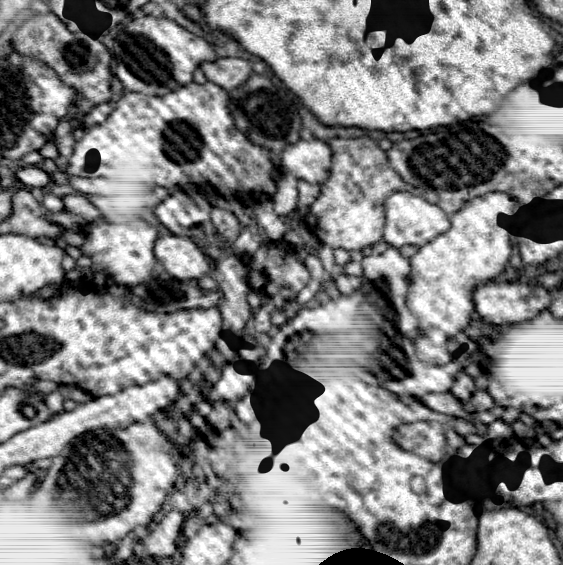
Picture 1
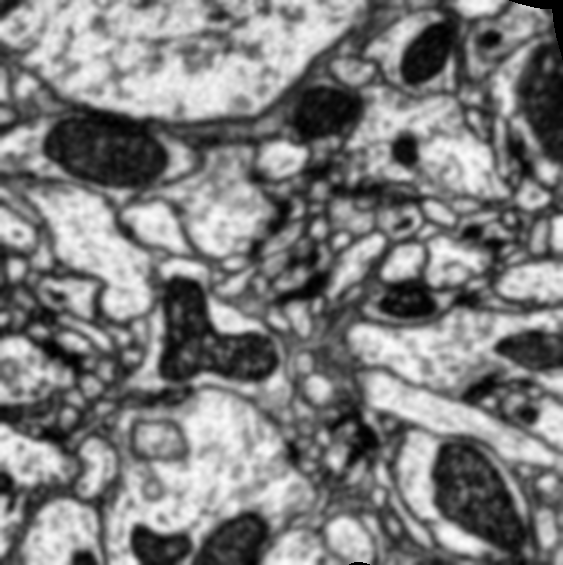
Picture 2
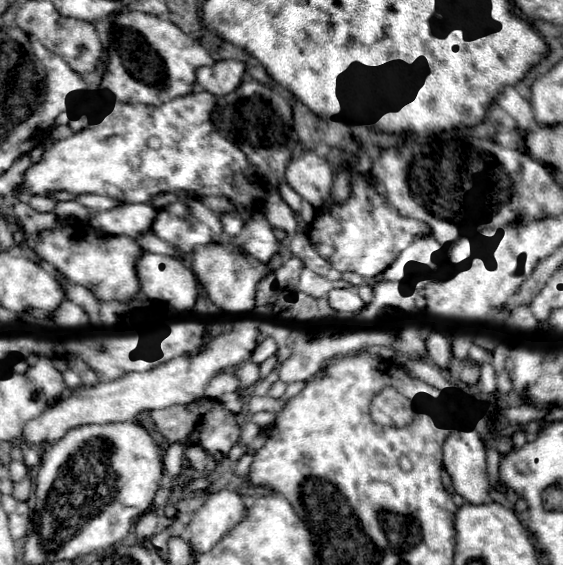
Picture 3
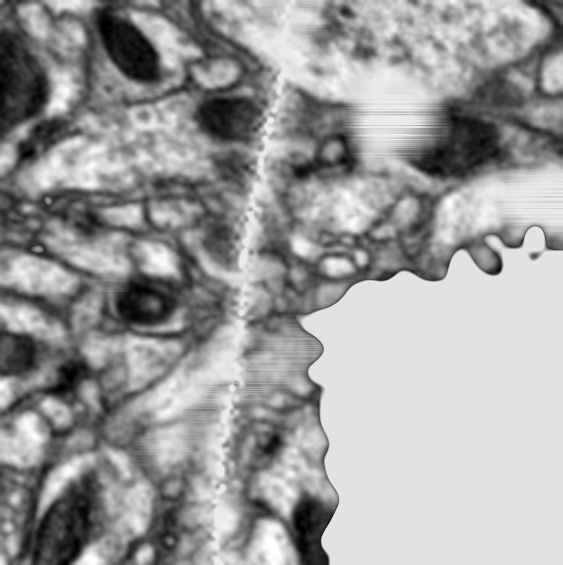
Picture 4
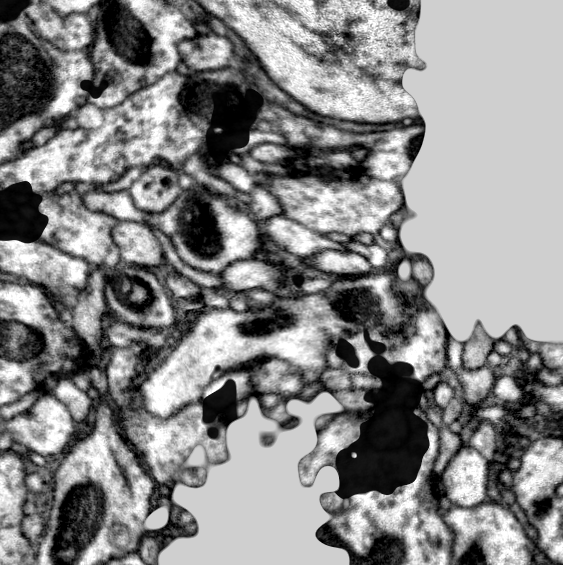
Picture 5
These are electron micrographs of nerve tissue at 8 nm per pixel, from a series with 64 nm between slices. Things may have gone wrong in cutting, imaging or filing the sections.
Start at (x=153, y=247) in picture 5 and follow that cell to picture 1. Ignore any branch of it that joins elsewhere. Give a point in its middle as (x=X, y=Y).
(x=180, y=256)

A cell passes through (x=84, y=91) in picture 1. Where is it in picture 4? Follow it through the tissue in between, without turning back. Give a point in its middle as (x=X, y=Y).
(x=66, y=37)

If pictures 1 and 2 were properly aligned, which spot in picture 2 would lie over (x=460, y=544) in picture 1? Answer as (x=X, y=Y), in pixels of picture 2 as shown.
(x=112, y=541)

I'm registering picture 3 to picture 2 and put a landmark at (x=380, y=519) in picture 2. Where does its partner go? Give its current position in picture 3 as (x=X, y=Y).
(x=185, y=504)

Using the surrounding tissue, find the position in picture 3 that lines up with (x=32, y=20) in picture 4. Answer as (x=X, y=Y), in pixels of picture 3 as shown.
(x=40, y=18)

